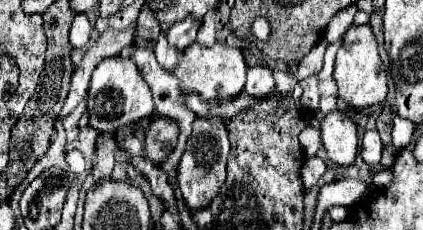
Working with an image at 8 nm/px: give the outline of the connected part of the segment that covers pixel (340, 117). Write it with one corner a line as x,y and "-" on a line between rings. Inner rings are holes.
342,110
326,114
320,120
320,134
328,156
336,164
340,166
352,164
352,160
358,154
358,136
356,136
356,124
352,122
350,114

